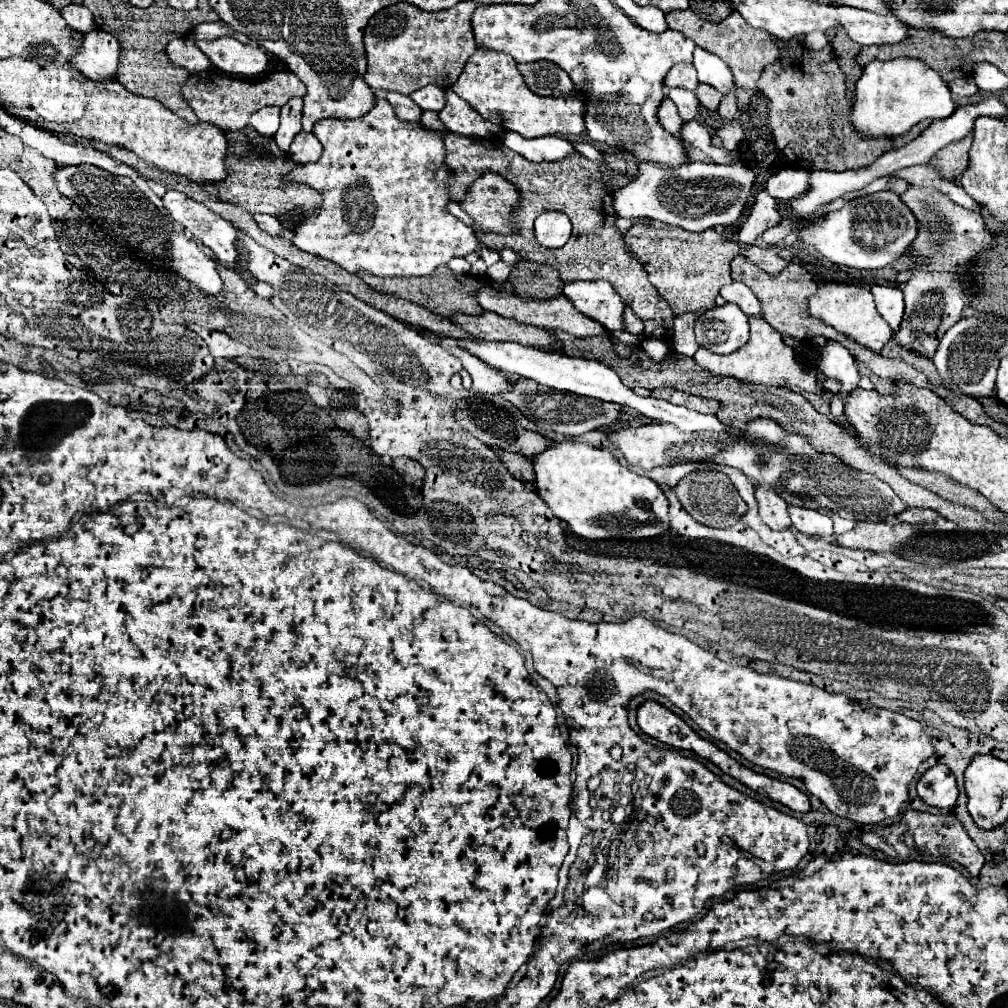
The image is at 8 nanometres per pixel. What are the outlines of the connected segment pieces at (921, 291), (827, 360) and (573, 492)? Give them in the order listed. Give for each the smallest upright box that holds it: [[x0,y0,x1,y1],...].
[[893,186,993,358],[821,340,859,394],[533,442,669,540]]

